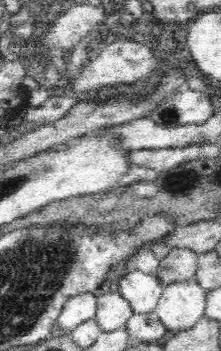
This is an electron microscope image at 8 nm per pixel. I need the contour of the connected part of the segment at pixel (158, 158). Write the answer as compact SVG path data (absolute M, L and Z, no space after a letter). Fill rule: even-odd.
M205 141L184 147L134 150L130 153L130 160L138 167L150 167L161 174L167 169L179 166L180 163L198 158L200 147L204 144Z

